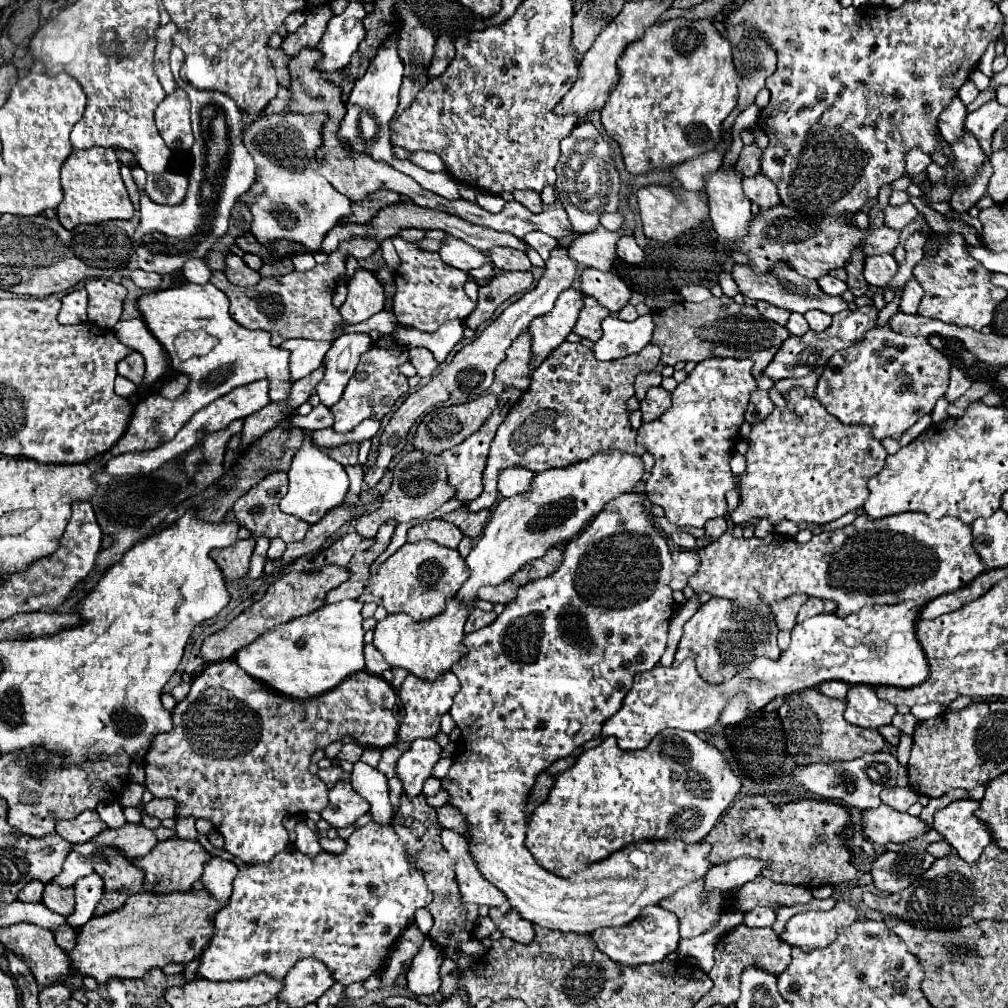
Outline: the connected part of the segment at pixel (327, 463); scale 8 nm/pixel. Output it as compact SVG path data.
M304 439L302 447L296 451L292 465L288 469L288 493L280 499L282 513L294 515L308 525L318 523L330 509L338 507L348 493L348 475L344 467L330 459L326 451L310 445L310 439Z

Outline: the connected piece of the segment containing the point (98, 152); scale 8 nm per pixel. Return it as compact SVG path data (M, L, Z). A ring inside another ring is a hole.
M94 147L86 151L72 151L72 155L62 165L62 189L64 201L58 205L56 213L66 229L74 229L82 223L102 223L108 219L134 217L134 207L122 183L120 165L114 149Z

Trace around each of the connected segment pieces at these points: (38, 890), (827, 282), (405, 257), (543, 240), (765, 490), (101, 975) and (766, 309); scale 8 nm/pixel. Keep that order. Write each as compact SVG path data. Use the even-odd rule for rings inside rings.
M30 881L30 883L26 883L26 887L18 893L18 901L38 903L40 897L42 897L42 891L44 891L44 885L42 885L40 881Z
M824 275L822 279L818 279L818 287L826 293L826 295L842 295L848 287L844 281L832 277L832 275Z
M394 237L394 247L400 257L400 267L396 269L396 295L394 295L394 315L398 325L416 327L420 331L434 333L444 321L464 319L474 311L474 303L464 293L464 283L468 273L452 269L446 265L438 253L422 251L414 243ZM436 319L436 321L434 321Z
M540 231L528 233L528 235L524 237L524 241L526 241L530 247L534 247L534 249L540 253L542 259L548 259L548 257L550 257L550 251L552 251L554 247L558 247L558 241L556 241L554 237L550 237L550 235L546 235L546 233L540 233Z
M802 387L790 389L784 399L788 405L784 409L774 407L770 419L754 423L748 435L750 447L746 453L746 471L738 475L740 489L740 505L732 513L734 525L746 525L754 519L768 519L776 525L782 519L788 519L796 525L824 525L830 523L848 511L858 511L866 497L868 487L866 481L882 471L888 453L882 443L870 435L868 425L842 425L838 423L816 399L816 395L808 395Z
M174 891L174 893L136 893L126 905L118 911L106 913L104 917L92 917L86 925L76 929L76 947L68 953L72 971L78 971L84 977L94 977L98 985L104 985L108 979L138 979L154 967L164 967L170 961L190 963L208 947L214 933L214 915L222 909L214 897L202 891Z
M758 301L758 303L756 303L756 309L762 313L762 317L772 319L772 321L776 321L778 325L786 325L786 321L788 321L788 317L790 317L790 311L784 311L784 309L780 309L780 307L774 307L774 305L766 303L766 301Z

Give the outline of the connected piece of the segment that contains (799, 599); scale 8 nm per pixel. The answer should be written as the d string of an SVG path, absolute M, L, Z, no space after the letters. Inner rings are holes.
M798 593L798 595L794 595L794 597L786 597L786 599L782 599L782 601L774 603L774 605L770 605L770 607L772 607L772 613L774 613L774 617L776 617L778 629L792 629L792 627L796 625L798 609L800 609L800 605L802 605L806 599L808 599L808 597L806 597L804 593Z

